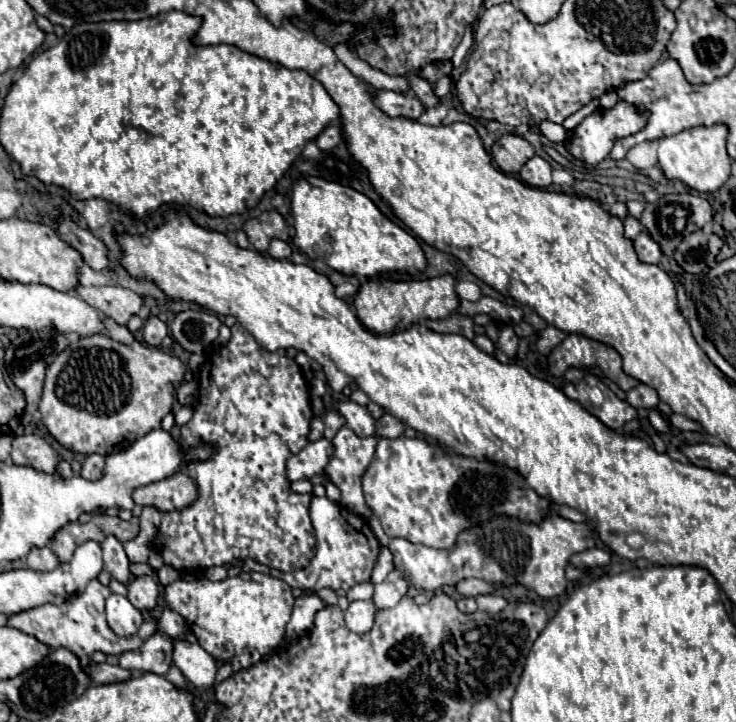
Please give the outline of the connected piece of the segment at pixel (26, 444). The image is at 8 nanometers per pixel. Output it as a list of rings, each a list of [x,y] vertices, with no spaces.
[[[29,434],[29,436],[15,436],[11,460],[13,460],[13,464],[33,466],[35,470],[53,474],[55,466],[59,462],[59,456],[43,438]]]

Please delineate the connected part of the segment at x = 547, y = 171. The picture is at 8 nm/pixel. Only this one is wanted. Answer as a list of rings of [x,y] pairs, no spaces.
[[[533,156],[519,172],[521,180],[527,182],[529,186],[535,186],[535,188],[547,188],[551,184],[551,166],[539,158],[539,156]]]

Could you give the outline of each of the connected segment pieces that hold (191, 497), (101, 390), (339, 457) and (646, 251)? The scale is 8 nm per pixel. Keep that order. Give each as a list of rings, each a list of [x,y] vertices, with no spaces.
[[[185,470],[173,476],[133,490],[133,500],[139,506],[155,506],[161,512],[181,510],[195,502],[195,482]]]
[[[105,334],[83,336],[71,342],[47,368],[43,398],[39,404],[41,420],[51,436],[71,452],[81,454],[113,454],[125,450],[147,432],[161,426],[161,418],[171,412],[175,388],[181,386],[185,364],[157,348],[147,348],[141,342],[121,344]]]
[[[343,426],[335,434],[335,438],[333,438],[333,446],[335,446],[335,454],[331,456],[331,462],[327,464],[325,474],[341,490],[341,504],[343,506],[349,508],[349,510],[353,510],[355,514],[359,514],[363,518],[369,518],[371,510],[365,504],[365,496],[363,496],[363,490],[361,490],[361,480],[363,480],[363,474],[365,474],[367,466],[373,460],[373,454],[375,454],[375,448],[377,448],[377,438],[375,436],[361,438],[353,430],[349,430],[347,426]]]
[[[641,232],[637,238],[635,238],[635,252],[639,256],[641,262],[647,262],[647,264],[657,264],[659,258],[661,258],[661,246],[651,238],[649,232]]]

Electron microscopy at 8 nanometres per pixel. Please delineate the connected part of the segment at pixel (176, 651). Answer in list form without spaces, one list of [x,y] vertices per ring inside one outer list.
[[[171,638],[173,642],[173,664],[183,672],[183,676],[197,688],[207,690],[215,684],[215,658],[207,654],[197,642],[187,642],[183,638]]]

